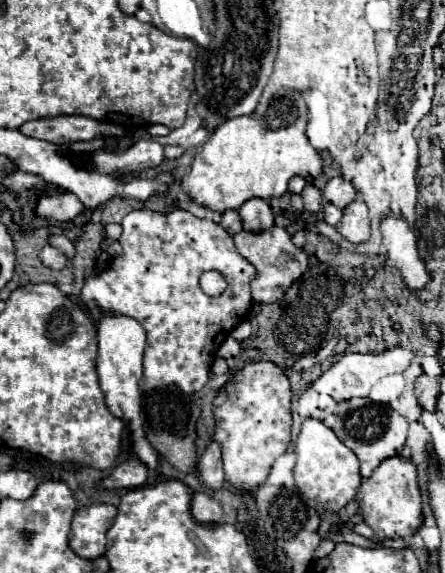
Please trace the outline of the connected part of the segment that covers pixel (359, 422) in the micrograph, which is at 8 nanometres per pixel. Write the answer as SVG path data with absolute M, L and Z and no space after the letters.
M346 401L338 407L336 423L334 423L334 433L336 437L356 453L360 461L360 475L370 477L372 471L388 457L396 457L402 453L402 447L406 443L406 431L408 431L408 421L394 411L392 407L384 403L366 403L360 407L352 407L352 403L346 405Z

